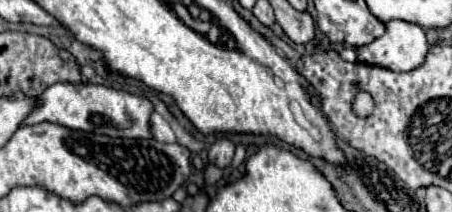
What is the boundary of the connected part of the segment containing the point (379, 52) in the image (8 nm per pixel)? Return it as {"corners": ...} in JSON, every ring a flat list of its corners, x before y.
{"corners":[[390,20,386,22,384,36,374,42,356,48,358,60,364,64,384,66,396,72,414,70,424,62,428,42,424,30,412,22]]}

